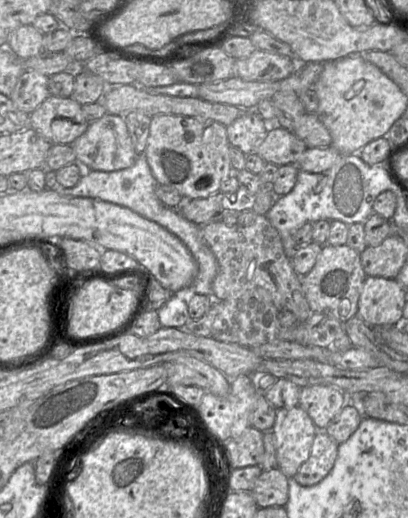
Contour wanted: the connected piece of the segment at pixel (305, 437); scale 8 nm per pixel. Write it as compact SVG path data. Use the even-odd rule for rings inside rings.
M298 405L277 410L272 432L275 436L277 466L287 478L292 478L309 458L318 429Z

